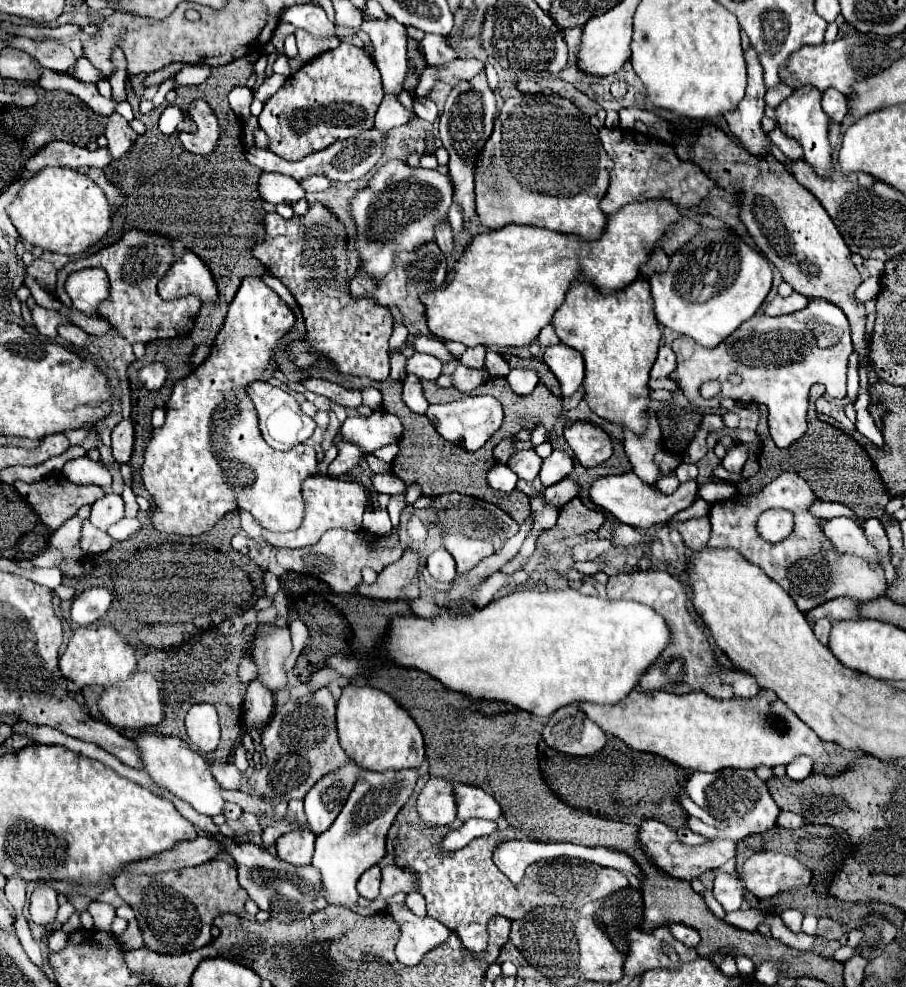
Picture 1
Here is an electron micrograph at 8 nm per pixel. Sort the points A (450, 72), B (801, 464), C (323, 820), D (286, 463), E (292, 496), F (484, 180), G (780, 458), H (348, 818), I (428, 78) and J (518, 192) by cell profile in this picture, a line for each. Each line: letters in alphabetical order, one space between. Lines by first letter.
A
B G
C
D E
F J
H
I

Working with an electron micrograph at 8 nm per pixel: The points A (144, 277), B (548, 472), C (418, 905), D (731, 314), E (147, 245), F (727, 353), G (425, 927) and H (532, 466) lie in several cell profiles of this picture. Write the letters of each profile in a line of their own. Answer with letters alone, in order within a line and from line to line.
A E
B
C
D
F
G
H

